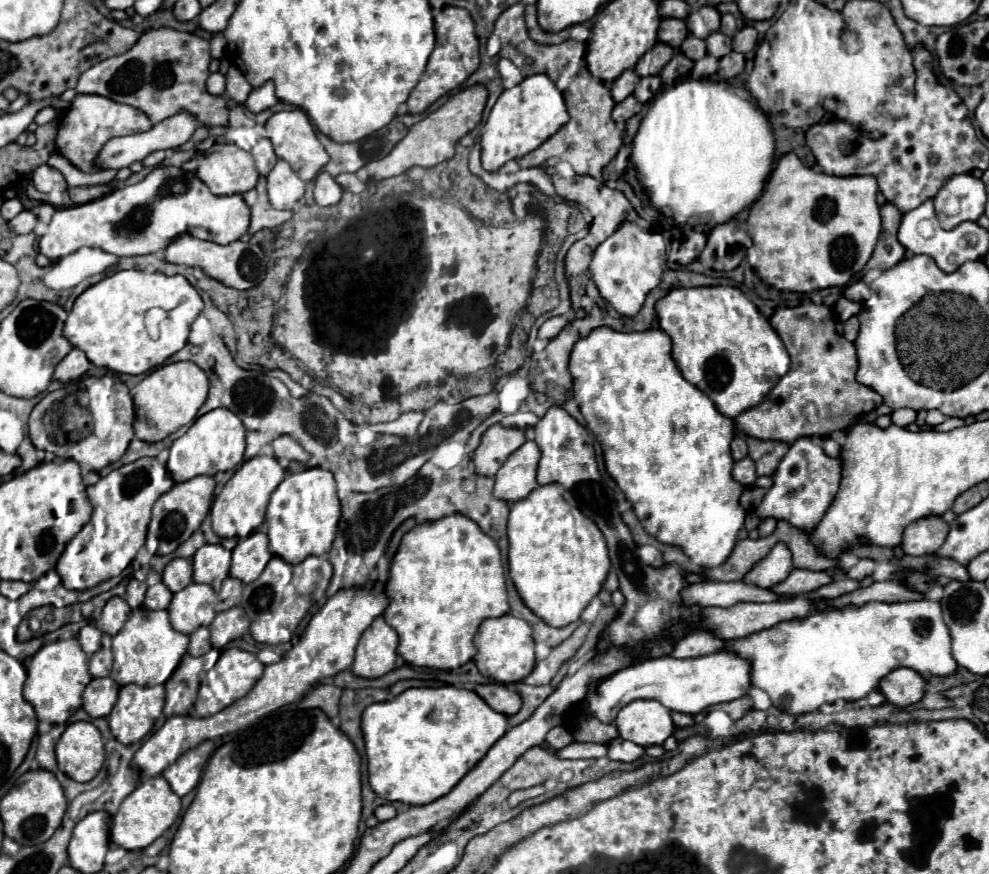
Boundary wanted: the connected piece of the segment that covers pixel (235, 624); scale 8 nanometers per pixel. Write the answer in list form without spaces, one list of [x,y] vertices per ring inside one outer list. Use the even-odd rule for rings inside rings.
[[[236,606],[224,612],[218,612],[216,618],[210,624],[210,642],[214,648],[224,648],[224,644],[240,638],[244,632],[248,632],[250,620],[246,616],[246,612]]]

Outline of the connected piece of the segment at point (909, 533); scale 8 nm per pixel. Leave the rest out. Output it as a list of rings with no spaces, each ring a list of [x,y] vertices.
[[[940,516],[920,518],[904,530],[900,546],[908,556],[930,556],[944,544],[948,528],[950,526]]]

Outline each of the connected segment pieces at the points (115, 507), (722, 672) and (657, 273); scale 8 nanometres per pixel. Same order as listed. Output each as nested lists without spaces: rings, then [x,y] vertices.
[[[140,458],[112,470],[94,486],[88,486],[88,498],[94,506],[90,522],[66,544],[56,572],[62,584],[72,590],[88,590],[112,576],[118,576],[146,542],[150,512],[154,502],[174,486],[174,480],[164,464],[156,458]]]
[[[724,648],[700,658],[674,658],[664,656],[656,660],[644,660],[628,666],[614,676],[606,678],[594,692],[590,692],[588,712],[596,714],[602,722],[614,722],[618,710],[638,698],[654,698],[668,710],[682,714],[698,714],[708,706],[738,700],[752,690],[752,664],[748,658]]]
[[[624,222],[608,240],[604,240],[592,256],[590,276],[604,300],[622,316],[636,316],[646,300],[646,294],[660,284],[666,268],[666,244],[656,232],[644,232],[634,222]]]

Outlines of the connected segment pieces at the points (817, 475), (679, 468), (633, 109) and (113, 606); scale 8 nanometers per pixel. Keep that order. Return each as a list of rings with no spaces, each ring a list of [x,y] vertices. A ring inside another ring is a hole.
[[[808,436],[798,438],[796,442],[790,444],[790,450],[778,464],[774,484],[770,492],[764,496],[762,504],[756,508],[756,514],[758,518],[788,520],[796,528],[810,532],[820,522],[830,502],[834,500],[838,484],[840,484],[840,460],[826,456],[824,450],[812,438]]]
[[[596,328],[592,330],[586,338],[580,338],[570,354],[570,374],[574,378],[574,400],[582,412],[582,416],[586,418],[588,428],[596,434],[596,440],[602,446],[604,452],[604,462],[606,462],[606,470],[610,472],[610,476],[616,480],[616,484],[620,486],[620,490],[626,494],[626,498],[630,500],[638,520],[642,522],[644,530],[658,538],[664,544],[672,544],[672,546],[680,546],[692,560],[696,560],[700,566],[704,568],[714,568],[720,566],[732,552],[736,540],[738,540],[738,530],[744,524],[744,516],[746,512],[742,510],[738,498],[744,490],[742,484],[738,484],[732,478],[732,456],[730,456],[730,442],[734,438],[734,422],[732,418],[720,414],[716,410],[716,406],[712,404],[712,400],[708,400],[708,396],[704,392],[700,392],[694,384],[688,384],[680,370],[676,368],[672,356],[670,356],[670,348],[672,348],[672,340],[666,332],[662,332],[660,328],[650,328],[644,332],[616,332],[612,328]]]
[[[628,96],[626,100],[622,100],[620,104],[614,106],[612,118],[614,118],[614,122],[626,122],[630,116],[638,114],[640,110],[642,110],[642,104],[634,96]]]
[[[116,596],[116,598],[110,598],[108,604],[104,606],[102,616],[98,618],[96,626],[98,626],[102,632],[114,636],[114,634],[124,626],[124,622],[128,620],[128,614],[130,614],[130,608],[128,608],[128,604],[124,602],[124,598],[118,598],[118,596]]]

